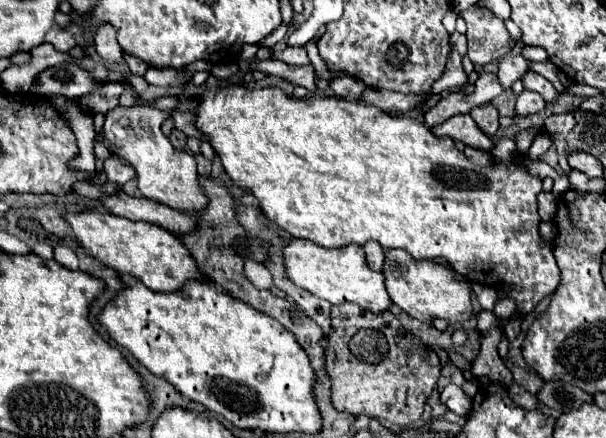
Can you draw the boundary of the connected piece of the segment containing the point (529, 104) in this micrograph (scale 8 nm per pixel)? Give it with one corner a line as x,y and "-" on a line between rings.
523,90
517,98
517,116
529,116
529,114
541,112
543,108
545,108
545,100
541,100
541,96
537,96
537,92

